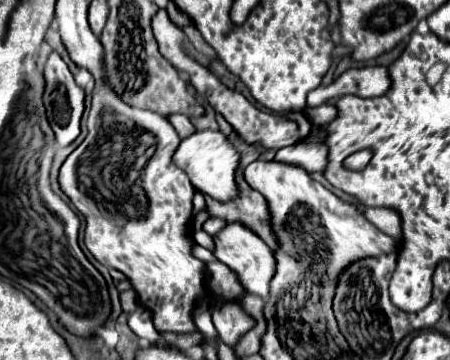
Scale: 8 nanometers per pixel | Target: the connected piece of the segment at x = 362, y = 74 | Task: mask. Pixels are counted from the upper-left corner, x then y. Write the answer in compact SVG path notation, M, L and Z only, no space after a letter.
M366 66L366 68L352 68L338 76L330 86L318 86L308 94L306 106L314 108L324 104L330 98L338 98L344 94L358 94L362 98L380 96L388 90L390 78L384 66Z

